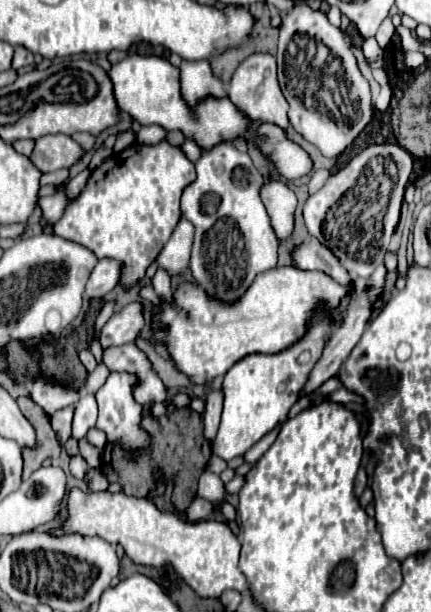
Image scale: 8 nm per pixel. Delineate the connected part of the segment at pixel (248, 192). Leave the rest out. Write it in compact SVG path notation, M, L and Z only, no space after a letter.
M219 144L205 152L197 162L197 180L189 184L181 198L181 214L195 226L195 240L191 250L191 274L195 284L201 286L207 296L219 302L237 302L247 288L253 284L255 276L277 266L277 236L271 228L265 204L259 198L259 190L265 182L261 172L253 166L247 152L239 152L233 144Z

